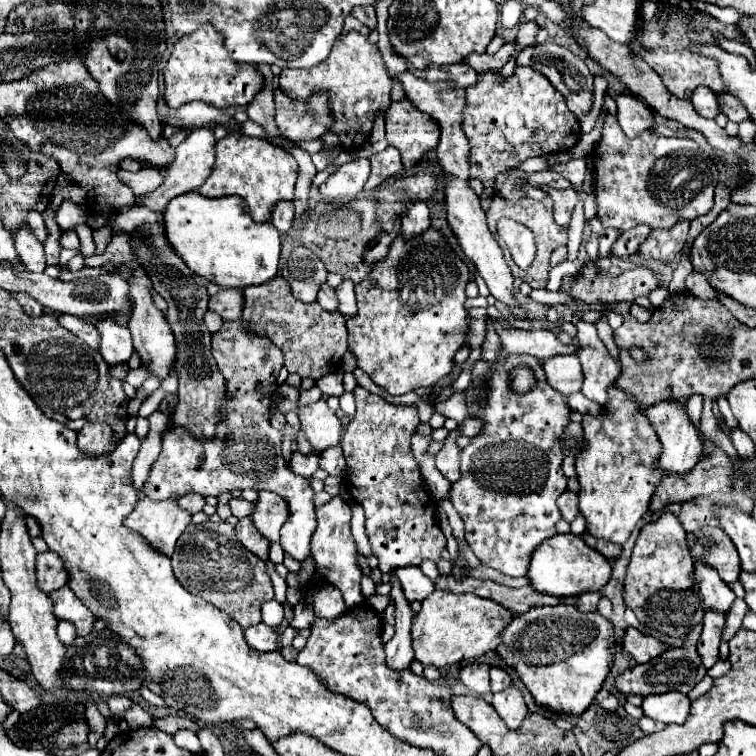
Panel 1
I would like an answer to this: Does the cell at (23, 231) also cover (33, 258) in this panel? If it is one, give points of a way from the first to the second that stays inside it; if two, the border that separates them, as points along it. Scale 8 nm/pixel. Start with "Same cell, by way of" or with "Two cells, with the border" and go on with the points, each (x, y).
Same cell, by way of (27, 253)

